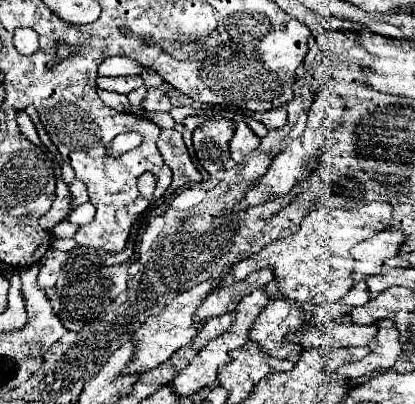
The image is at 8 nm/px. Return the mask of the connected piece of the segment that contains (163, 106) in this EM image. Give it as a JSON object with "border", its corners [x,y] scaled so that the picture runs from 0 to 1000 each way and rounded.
{"border":[[[395,205],[390,215],[381,220],[357,220],[357,235],[347,245],[347,270],[352,275],[410,275],[414,260],[410,260],[410,245],[400,240],[400,225],[410,220],[405,205]]]}

